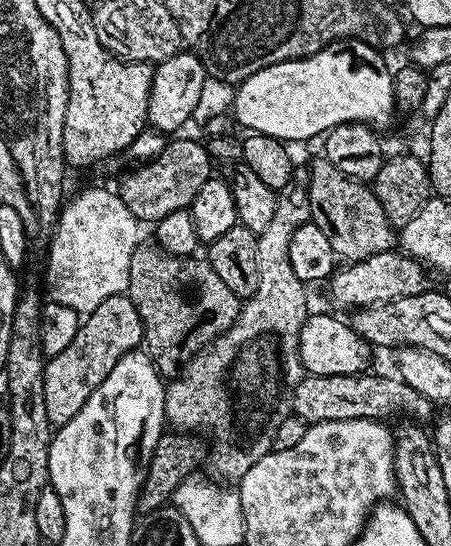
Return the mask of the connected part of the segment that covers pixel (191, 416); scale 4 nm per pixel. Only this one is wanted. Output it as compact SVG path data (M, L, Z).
M281 192L277 194L277 203L275 204L275 216L271 216L271 224L267 224L267 228L263 228L263 232L257 235L257 266L259 267L259 288L255 288L255 292L250 298L244 299L243 309L239 312L239 316L235 320L235 324L231 324L231 328L227 328L227 332L223 332L208 346L204 346L194 358L189 359L181 368L180 374L172 379L165 387L165 420L166 423L174 431L192 432L197 436L204 436L213 441L213 451L210 449L207 454L208 465L213 465L213 470L226 483L236 483L247 472L247 468L251 468L251 464L259 464L259 460L263 460L263 456L267 456L273 450L273 441L275 440L275 431L278 430L279 424L283 424L283 420L287 420L291 416L293 409L293 393L295 388L300 384L302 378L305 377L307 371L301 362L301 329L307 317L307 309L305 310L305 290L306 283L300 282L295 276L295 268L291 268L291 236L295 232L295 228L299 228L303 224L307 224L311 219L309 217L309 195L301 192L301 194L293 194L294 192Z

